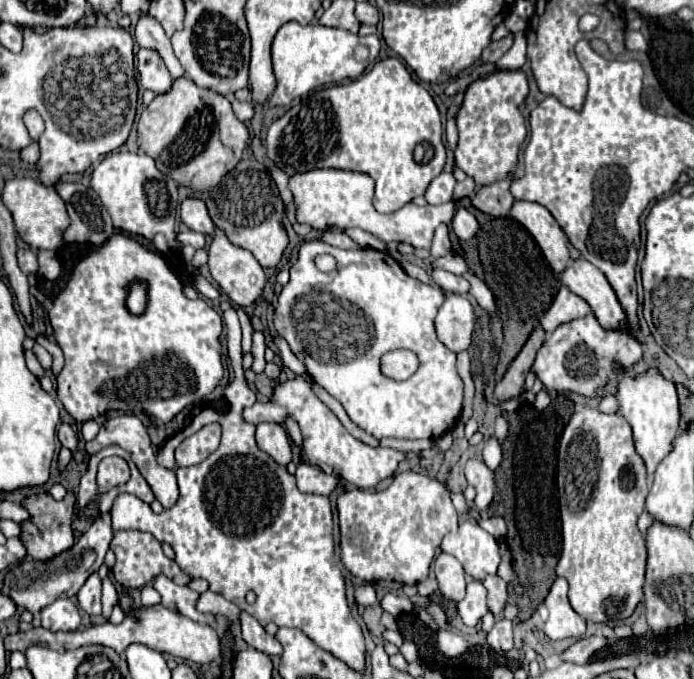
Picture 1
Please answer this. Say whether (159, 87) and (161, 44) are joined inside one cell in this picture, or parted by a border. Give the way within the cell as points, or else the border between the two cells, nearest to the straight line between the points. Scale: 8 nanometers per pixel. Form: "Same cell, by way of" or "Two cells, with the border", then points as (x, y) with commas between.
Two cells, with the border (141, 47), (157, 51), (158, 55), (165, 61), (166, 67), (169, 69), (173, 79)

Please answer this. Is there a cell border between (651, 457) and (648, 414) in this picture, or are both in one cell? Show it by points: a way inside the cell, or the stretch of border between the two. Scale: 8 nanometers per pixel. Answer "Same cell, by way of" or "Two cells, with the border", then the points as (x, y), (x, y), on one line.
Same cell, by way of (649, 436)

